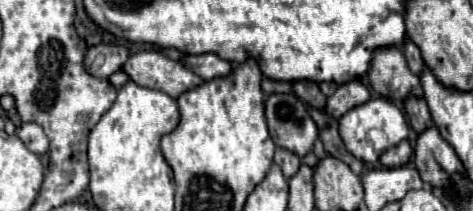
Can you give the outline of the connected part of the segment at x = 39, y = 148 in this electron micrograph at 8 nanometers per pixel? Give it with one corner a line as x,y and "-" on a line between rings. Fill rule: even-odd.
22,124
16,134
26,144
26,148
34,154
48,154
48,138
38,124

